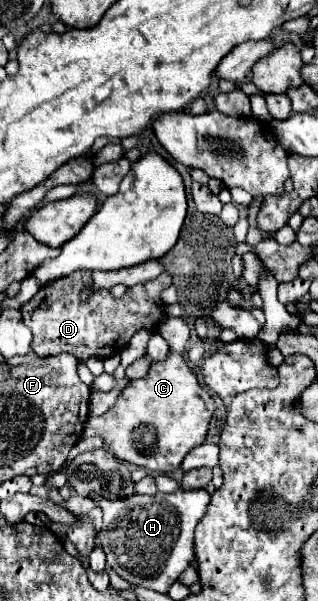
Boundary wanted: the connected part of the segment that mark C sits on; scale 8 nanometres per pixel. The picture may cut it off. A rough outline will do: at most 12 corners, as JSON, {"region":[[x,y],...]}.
{"region":[[182,318],[158,334],[170,356],[132,380],[84,436],[118,460],[172,474],[200,446],[214,400],[180,348]]}

